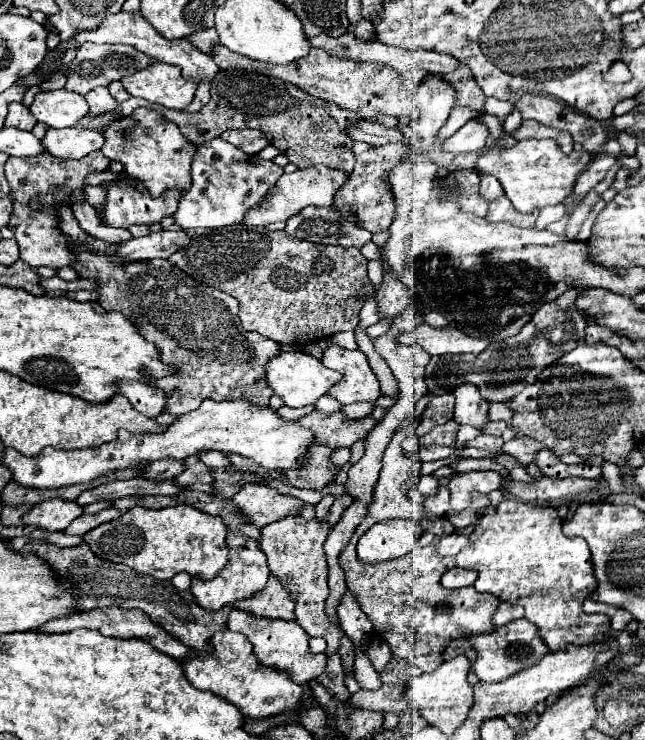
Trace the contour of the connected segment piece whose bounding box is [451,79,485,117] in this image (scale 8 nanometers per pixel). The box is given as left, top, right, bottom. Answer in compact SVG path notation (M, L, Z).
M459 79L459 81L451 81L451 87L457 91L457 105L469 105L469 107L477 109L479 117L481 117L485 95L483 95L481 87L477 85L477 81L475 79Z

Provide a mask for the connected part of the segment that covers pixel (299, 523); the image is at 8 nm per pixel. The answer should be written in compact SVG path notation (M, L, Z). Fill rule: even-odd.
M301 515L285 517L281 521L275 521L261 529L261 543L259 547L267 555L267 563L271 573L295 595L297 607L297 623L311 635L311 637L323 637L327 641L325 653L335 653L339 649L339 639L343 631L329 623L325 613L325 599L329 595L327 585L327 561L323 543L331 531L331 525L327 521L319 519L303 519Z

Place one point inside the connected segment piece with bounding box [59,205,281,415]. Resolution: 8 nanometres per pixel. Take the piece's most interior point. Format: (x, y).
(196, 328)

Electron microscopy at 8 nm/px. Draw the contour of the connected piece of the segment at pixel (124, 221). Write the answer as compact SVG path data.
M125 177L119 183L105 183L107 187L107 205L105 205L105 225L111 227L123 227L127 229L129 225L153 225L159 223L163 217L173 217L175 209L179 205L179 197L183 195L181 189L169 189L167 193L163 193L163 197L153 199L145 185L141 185L141 181L133 179L133 177Z

